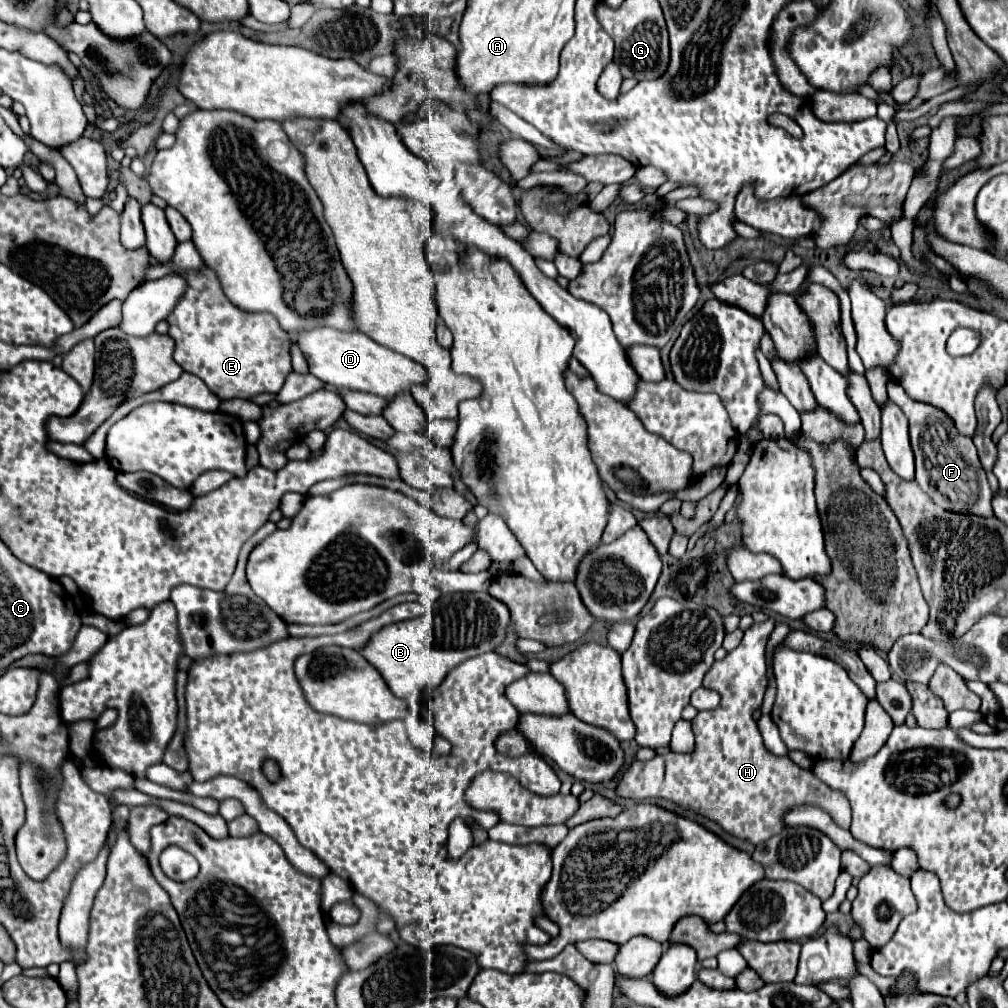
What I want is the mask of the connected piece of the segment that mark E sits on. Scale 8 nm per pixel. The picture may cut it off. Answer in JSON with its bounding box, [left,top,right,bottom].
[167,268,293,400]

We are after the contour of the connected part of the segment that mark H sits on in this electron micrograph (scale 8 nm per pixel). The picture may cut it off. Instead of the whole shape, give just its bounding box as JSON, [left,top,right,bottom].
[617,618,851,844]

